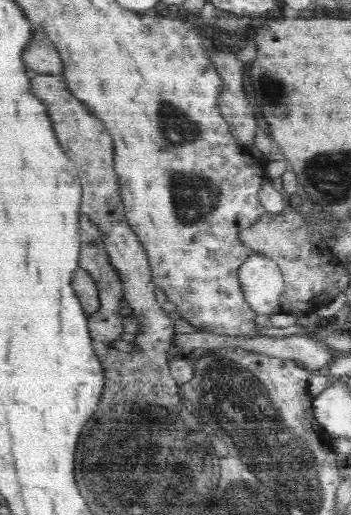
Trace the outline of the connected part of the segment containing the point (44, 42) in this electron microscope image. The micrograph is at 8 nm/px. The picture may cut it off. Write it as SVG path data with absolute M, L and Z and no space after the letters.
M34 29L32 34L33 39L25 53L22 54L26 67L30 67L34 74L60 76L60 73L63 73L64 66L62 66L58 51L52 42L46 38L46 34L42 30Z

